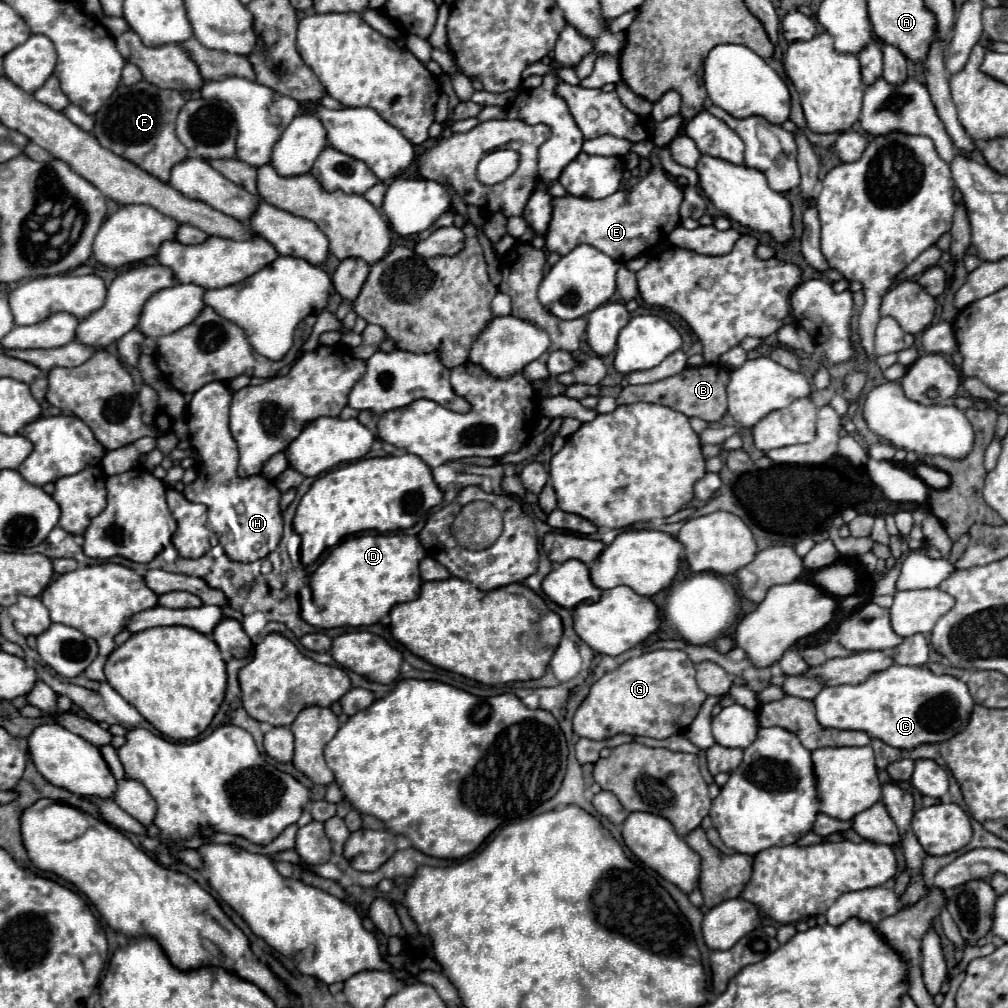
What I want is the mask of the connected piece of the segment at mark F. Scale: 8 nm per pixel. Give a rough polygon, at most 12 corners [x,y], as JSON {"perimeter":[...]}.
{"perimeter":[[146,80],[94,114],[106,150],[158,180],[188,158],[184,98]]}

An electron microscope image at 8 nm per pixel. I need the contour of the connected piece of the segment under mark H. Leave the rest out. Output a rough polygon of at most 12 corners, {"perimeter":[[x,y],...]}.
{"perimeter":[[210,382],[188,404],[200,454],[184,496],[234,562],[278,546],[282,492],[238,476],[232,394]]}

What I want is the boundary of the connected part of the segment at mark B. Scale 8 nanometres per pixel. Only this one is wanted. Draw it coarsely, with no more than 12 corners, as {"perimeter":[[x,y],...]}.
{"perimeter":[[708,364],[642,386],[616,404],[652,402],[718,422],[730,370]]}

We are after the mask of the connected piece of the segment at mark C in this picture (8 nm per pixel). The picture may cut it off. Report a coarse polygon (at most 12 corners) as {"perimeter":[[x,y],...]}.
{"perimeter":[[900,664],[814,698],[824,728],[902,750],[950,740],[962,680]]}

